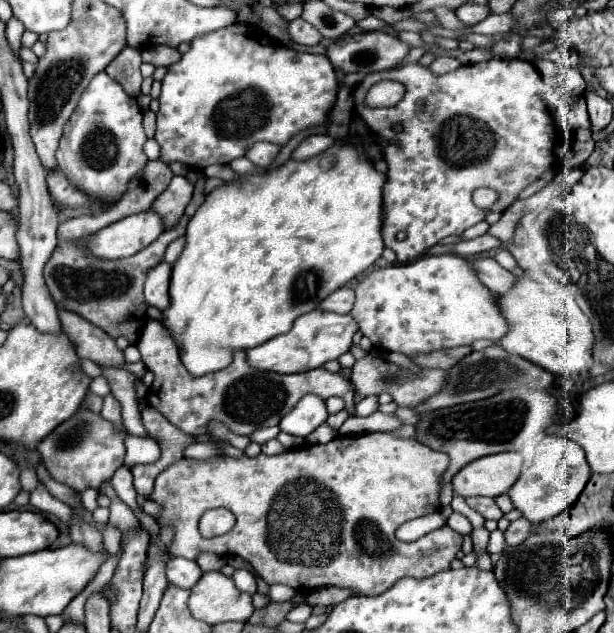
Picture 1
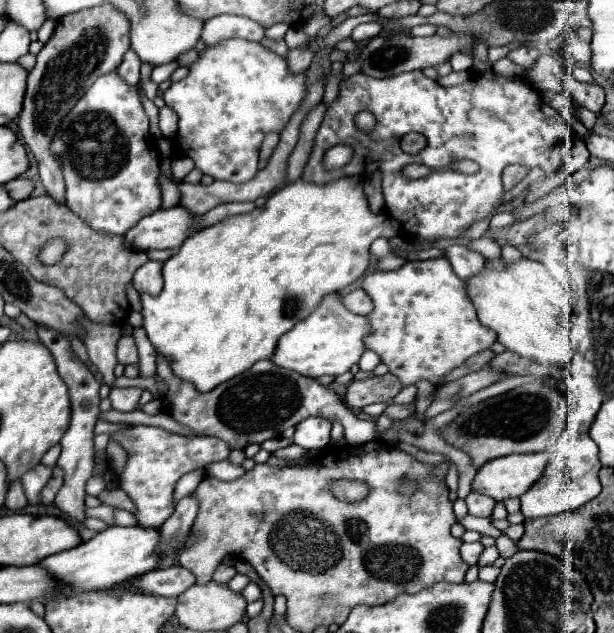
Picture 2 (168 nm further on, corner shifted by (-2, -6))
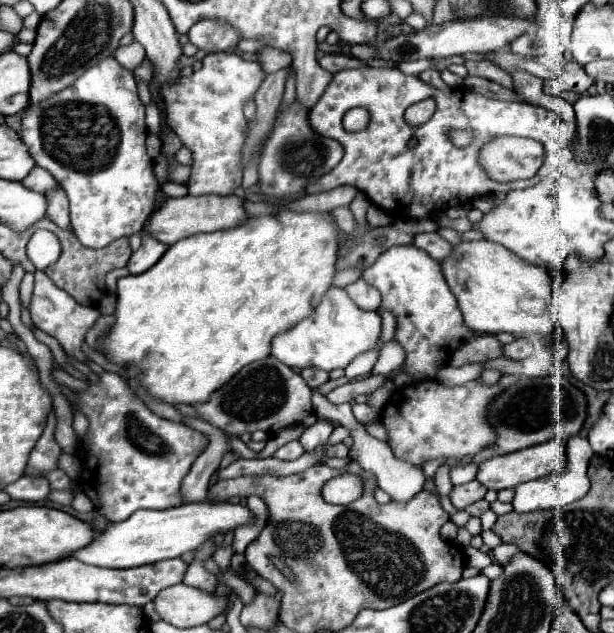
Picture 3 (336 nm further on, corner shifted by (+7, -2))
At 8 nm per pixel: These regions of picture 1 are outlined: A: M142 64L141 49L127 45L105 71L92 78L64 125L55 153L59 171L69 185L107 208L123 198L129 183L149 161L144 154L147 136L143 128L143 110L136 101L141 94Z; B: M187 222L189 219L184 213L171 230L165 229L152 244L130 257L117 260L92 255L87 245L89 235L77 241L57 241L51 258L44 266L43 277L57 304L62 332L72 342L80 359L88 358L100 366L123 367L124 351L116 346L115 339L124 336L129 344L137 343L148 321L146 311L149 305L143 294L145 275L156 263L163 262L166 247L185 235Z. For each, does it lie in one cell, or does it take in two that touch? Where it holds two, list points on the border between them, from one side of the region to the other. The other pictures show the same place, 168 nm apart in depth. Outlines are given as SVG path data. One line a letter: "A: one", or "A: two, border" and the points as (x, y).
A: two, border (105, 70), (128, 94), (136, 97)
B: two, border (57, 306), (60, 305), (65, 309), (79, 313), (114, 339)

